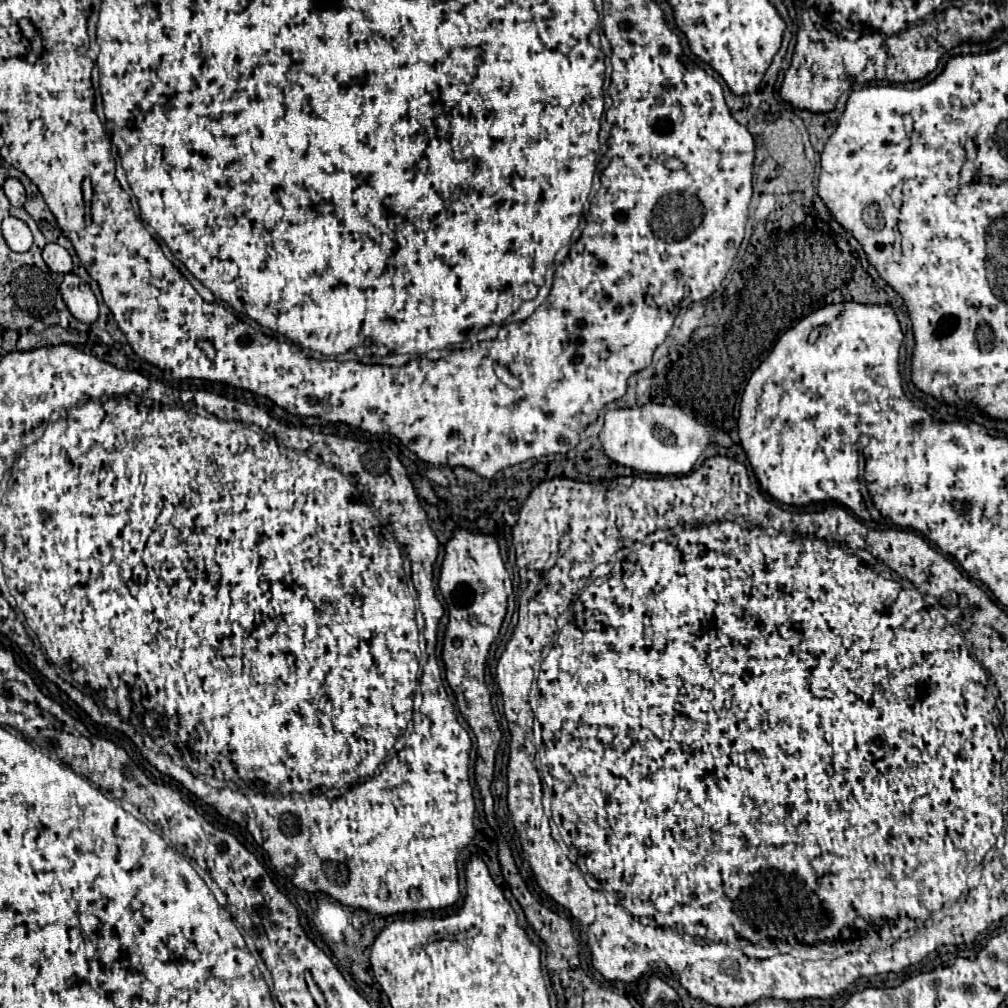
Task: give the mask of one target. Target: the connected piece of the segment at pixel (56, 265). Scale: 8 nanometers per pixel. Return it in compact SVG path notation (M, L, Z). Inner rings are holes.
M47 244L43 248L43 260L57 274L67 274L73 268L69 252L63 246L59 246L59 244Z

